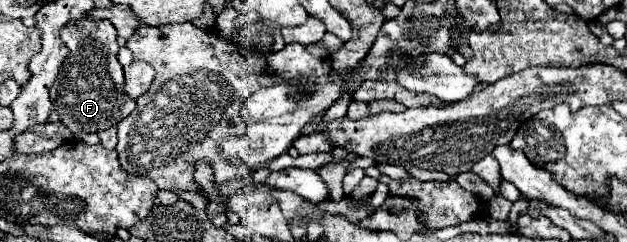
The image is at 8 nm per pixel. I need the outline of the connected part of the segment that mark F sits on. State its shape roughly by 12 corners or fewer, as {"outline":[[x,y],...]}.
{"outline":[[110,21],[62,29],[70,57],[50,87],[74,133],[116,127],[124,93]]}

